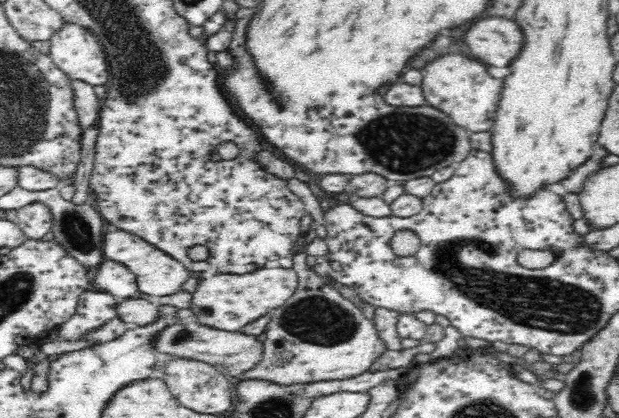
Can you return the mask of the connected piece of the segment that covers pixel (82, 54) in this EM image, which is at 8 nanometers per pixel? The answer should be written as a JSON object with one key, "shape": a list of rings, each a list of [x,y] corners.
{"shape":[[[73,23],[63,24],[61,30],[51,36],[50,58],[57,67],[72,80],[81,80],[94,86],[103,86],[110,80],[108,61],[103,53],[101,44],[91,31]]]}

